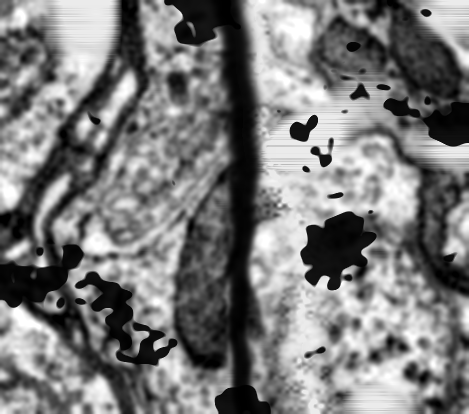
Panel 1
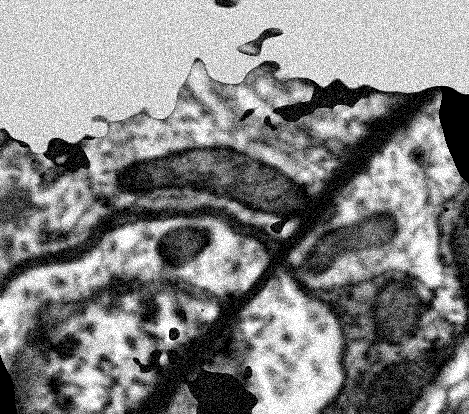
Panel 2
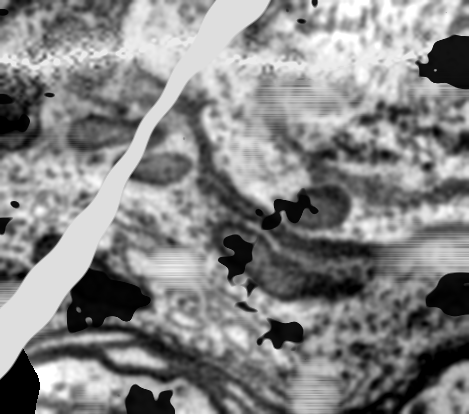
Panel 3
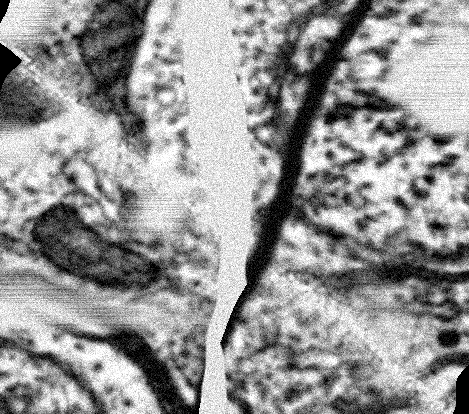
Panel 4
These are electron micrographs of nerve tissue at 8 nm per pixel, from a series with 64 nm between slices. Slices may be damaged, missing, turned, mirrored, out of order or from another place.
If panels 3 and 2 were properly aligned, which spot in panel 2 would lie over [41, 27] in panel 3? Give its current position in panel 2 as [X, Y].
[421, 328]

